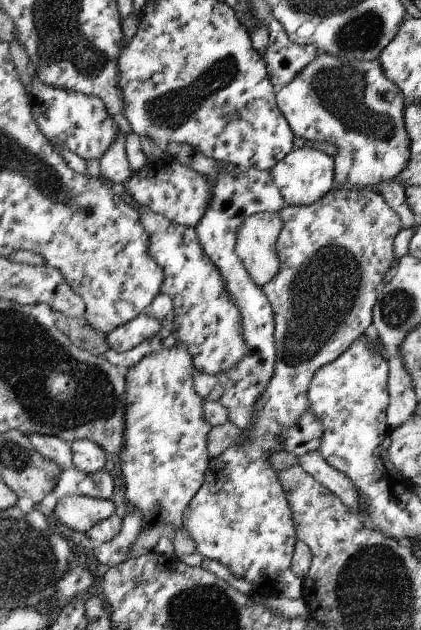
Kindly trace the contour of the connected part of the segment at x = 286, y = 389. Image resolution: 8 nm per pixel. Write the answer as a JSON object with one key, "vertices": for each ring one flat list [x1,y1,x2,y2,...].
{"vertices":[[335,187,329,190,324,198,321,198,321,200,315,202,313,205,284,206,279,211,279,214,281,214,283,223,285,223,282,233,279,236,277,247,278,258,281,260,281,270,272,281,262,288,274,310,274,338,277,344,278,356,275,364,274,377,270,381,270,385,267,386,266,393,263,394,256,406,254,428,249,433,243,433,244,436,250,436,251,439,246,444,243,444,243,446,231,446,226,452,223,452,223,455,209,460,209,471,206,474,206,481,202,489,193,498,187,510,185,510,183,524,185,524,186,534,198,544,196,553,201,554,201,556,208,560,219,562,223,568,228,569,228,572,233,577,249,582,249,585,253,586,253,593,278,595,287,599,299,599,304,593,302,579,289,570,289,568,292,568,291,556,293,556,293,546,295,546,296,528,294,527,293,514,279,476,277,476,277,472,275,472,269,463,268,457,273,451,285,450,285,443,282,442,281,434,286,432,288,427,297,425,299,418,309,410,311,406,309,389,311,382,315,378,315,374,323,369,323,367,334,362,337,358,340,358,343,352,348,350,351,344,359,340,366,330,372,329,373,307,377,304,378,290,383,285,383,282,387,280,387,276,389,276,389,272,393,268,395,262,394,242,395,238,402,231,402,220,401,216,391,208,390,204,382,196,377,196,377,192,371,192,371,190,366,190,365,188,356,189,355,187]]}

